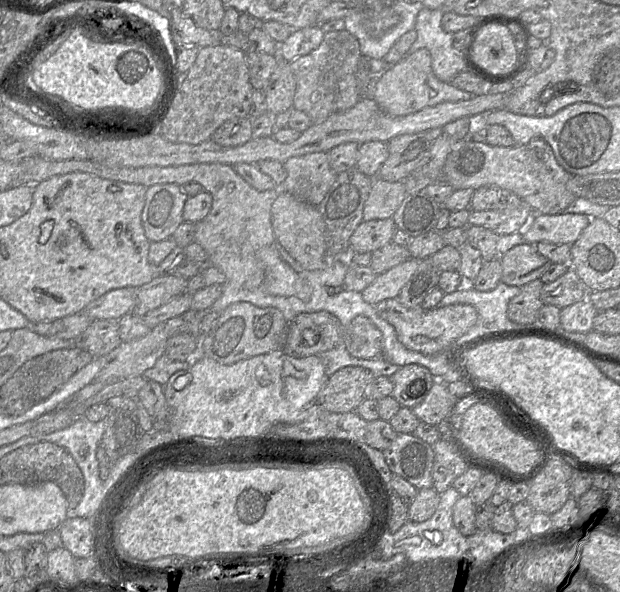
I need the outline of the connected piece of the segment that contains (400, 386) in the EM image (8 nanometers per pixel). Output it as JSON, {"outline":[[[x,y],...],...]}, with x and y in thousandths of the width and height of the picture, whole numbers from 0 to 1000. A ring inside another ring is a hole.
{"outline":[[[673,615],[645,620],[629,639],[635,650],[634,672],[656,689],[668,689],[677,682],[702,645],[695,628]]]}

